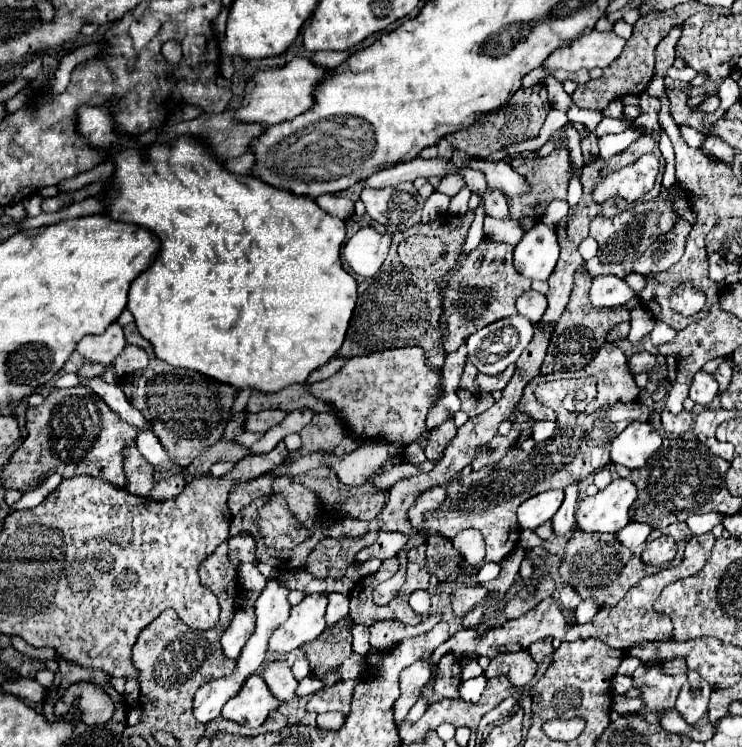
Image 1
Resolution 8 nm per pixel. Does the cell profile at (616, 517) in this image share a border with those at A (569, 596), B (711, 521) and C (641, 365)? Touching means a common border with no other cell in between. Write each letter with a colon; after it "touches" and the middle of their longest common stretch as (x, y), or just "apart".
A: apart
B: apart
C: apart

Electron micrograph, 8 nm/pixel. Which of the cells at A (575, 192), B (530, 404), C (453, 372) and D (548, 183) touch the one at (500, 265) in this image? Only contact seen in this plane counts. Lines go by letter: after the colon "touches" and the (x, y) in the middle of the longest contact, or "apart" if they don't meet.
A: apart
B: apart
C: touches (456, 350)
D: apart

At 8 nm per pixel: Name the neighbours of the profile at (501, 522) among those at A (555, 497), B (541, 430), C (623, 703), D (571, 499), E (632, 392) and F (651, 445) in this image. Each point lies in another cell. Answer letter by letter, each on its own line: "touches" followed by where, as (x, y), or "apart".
A: touches (529, 498)
B: touches (551, 433)
C: apart
D: touches (570, 484)
E: touches (613, 403)
F: touches (619, 434)

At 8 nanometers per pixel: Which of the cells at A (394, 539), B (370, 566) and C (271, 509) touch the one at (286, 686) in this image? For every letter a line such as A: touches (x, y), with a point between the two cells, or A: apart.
A: apart
B: apart
C: apart

